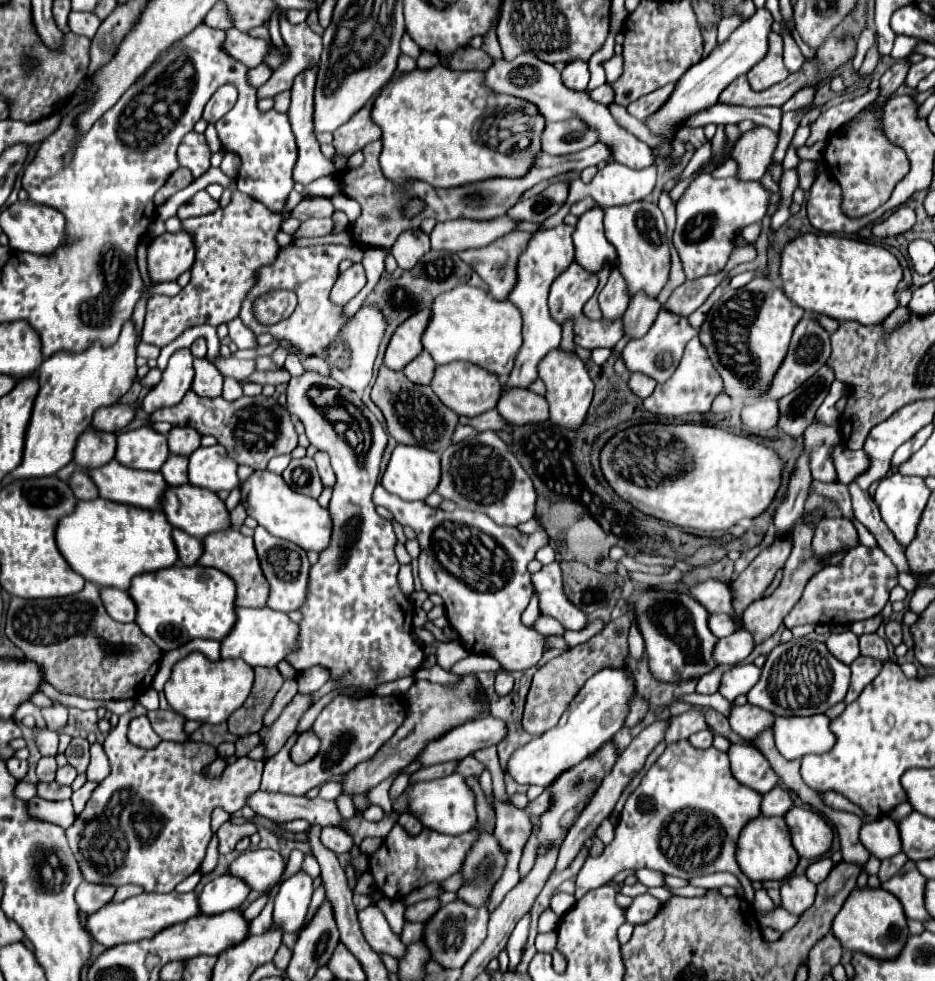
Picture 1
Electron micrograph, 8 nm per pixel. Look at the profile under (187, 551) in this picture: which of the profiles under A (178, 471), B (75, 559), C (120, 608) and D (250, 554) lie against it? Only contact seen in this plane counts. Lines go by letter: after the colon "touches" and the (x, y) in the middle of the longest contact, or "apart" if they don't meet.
A: apart
B: touches (175, 545)
C: apart
D: touches (202, 551)

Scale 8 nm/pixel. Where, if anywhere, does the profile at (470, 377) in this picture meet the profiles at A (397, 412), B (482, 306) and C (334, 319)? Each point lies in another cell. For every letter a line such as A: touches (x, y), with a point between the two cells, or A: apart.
A: touches (442, 402)
B: touches (474, 364)
C: apart

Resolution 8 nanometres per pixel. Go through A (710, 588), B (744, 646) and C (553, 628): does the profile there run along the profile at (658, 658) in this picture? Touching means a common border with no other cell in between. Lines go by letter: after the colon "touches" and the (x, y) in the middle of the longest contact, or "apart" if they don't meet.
A: touches (697, 601)
B: touches (711, 652)
C: apart

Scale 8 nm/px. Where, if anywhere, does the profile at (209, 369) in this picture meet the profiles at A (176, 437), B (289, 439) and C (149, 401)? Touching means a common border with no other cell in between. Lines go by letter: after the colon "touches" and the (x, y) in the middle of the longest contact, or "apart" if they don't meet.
A: apart
B: touches (203, 396)
C: touches (193, 372)

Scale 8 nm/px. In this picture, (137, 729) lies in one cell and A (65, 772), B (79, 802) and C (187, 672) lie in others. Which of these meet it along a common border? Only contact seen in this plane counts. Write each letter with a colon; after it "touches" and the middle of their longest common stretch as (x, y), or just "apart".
A: apart
B: apart
C: apart

